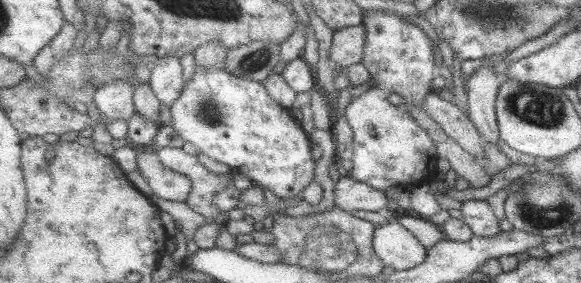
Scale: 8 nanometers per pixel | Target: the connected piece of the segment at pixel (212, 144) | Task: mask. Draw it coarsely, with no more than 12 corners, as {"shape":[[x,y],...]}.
{"shape":[[197,68],[172,108],[201,153],[277,197],[314,143],[265,82]]}

